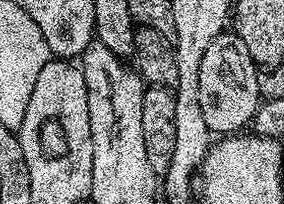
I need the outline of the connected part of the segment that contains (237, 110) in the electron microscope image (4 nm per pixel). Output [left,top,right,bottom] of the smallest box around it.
[199,32,263,135]

